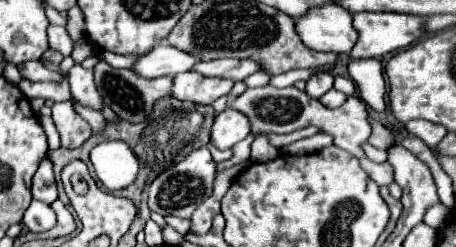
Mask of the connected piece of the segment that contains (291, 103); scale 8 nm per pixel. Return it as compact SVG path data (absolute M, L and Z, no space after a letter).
M256 87L256 89L246 89L240 97L232 99L230 105L244 115L248 115L252 131L254 133L292 133L296 129L316 125L324 133L330 133L334 137L334 145L342 147L344 151L352 153L358 157L362 169L378 183L378 185L390 185L394 181L394 171L390 163L374 163L366 157L362 145L370 137L370 125L368 125L368 113L366 113L366 103L360 101L358 97L348 97L342 107L328 109L320 101L312 99L304 91L298 91L296 87L286 87L286 89L276 89L276 87Z

